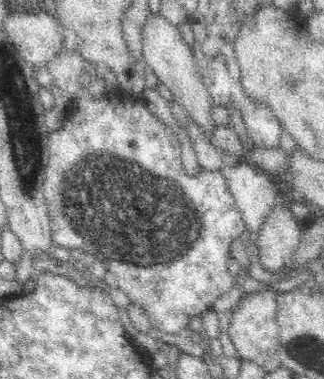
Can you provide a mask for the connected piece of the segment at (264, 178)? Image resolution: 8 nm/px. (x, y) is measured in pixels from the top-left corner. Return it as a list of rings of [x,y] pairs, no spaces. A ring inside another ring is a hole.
[[[246,160],[219,169],[246,223],[248,232],[257,232],[266,214],[273,208],[278,186],[269,176]]]

